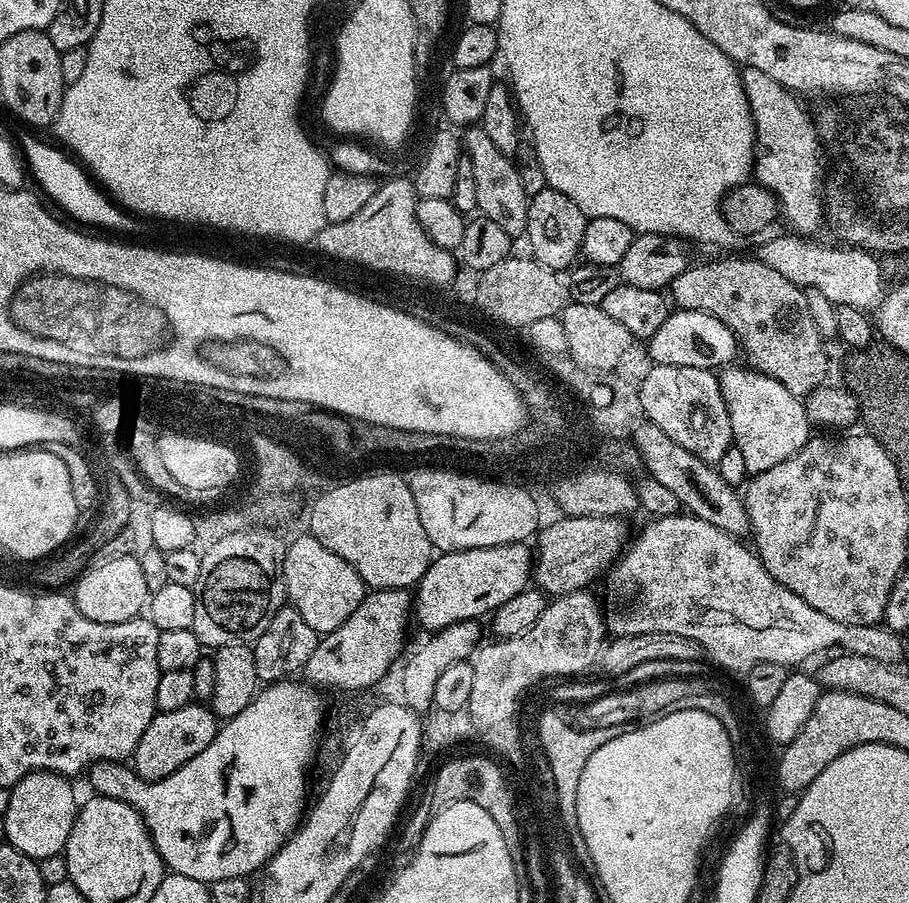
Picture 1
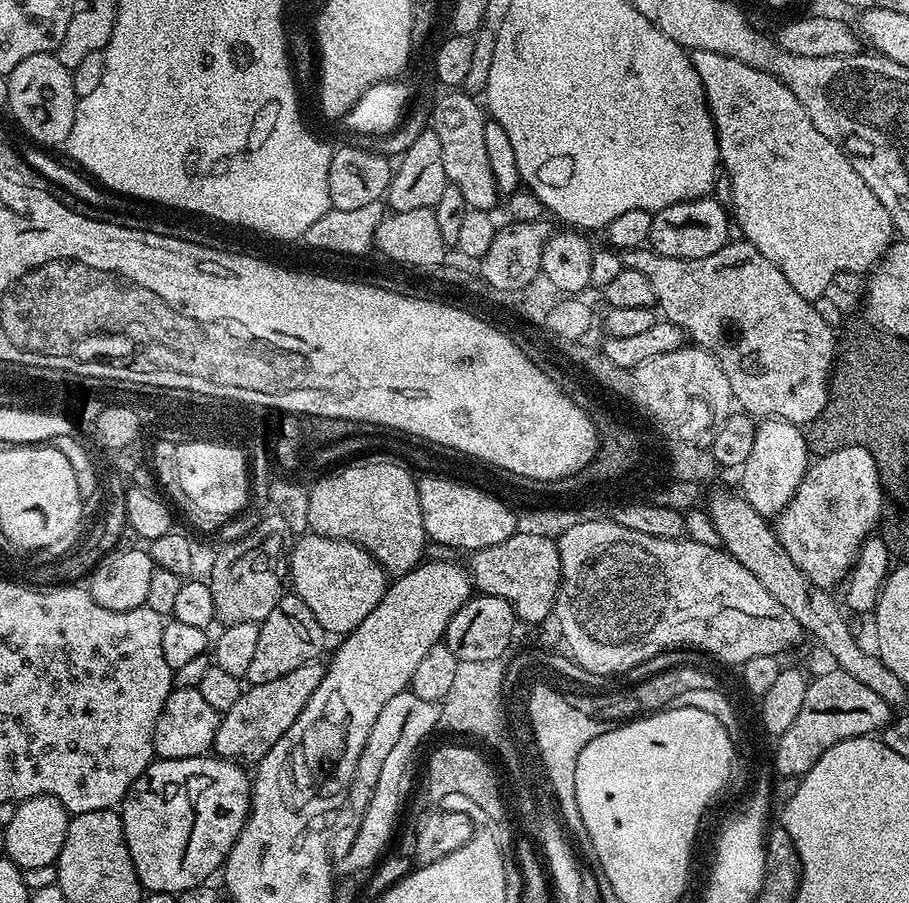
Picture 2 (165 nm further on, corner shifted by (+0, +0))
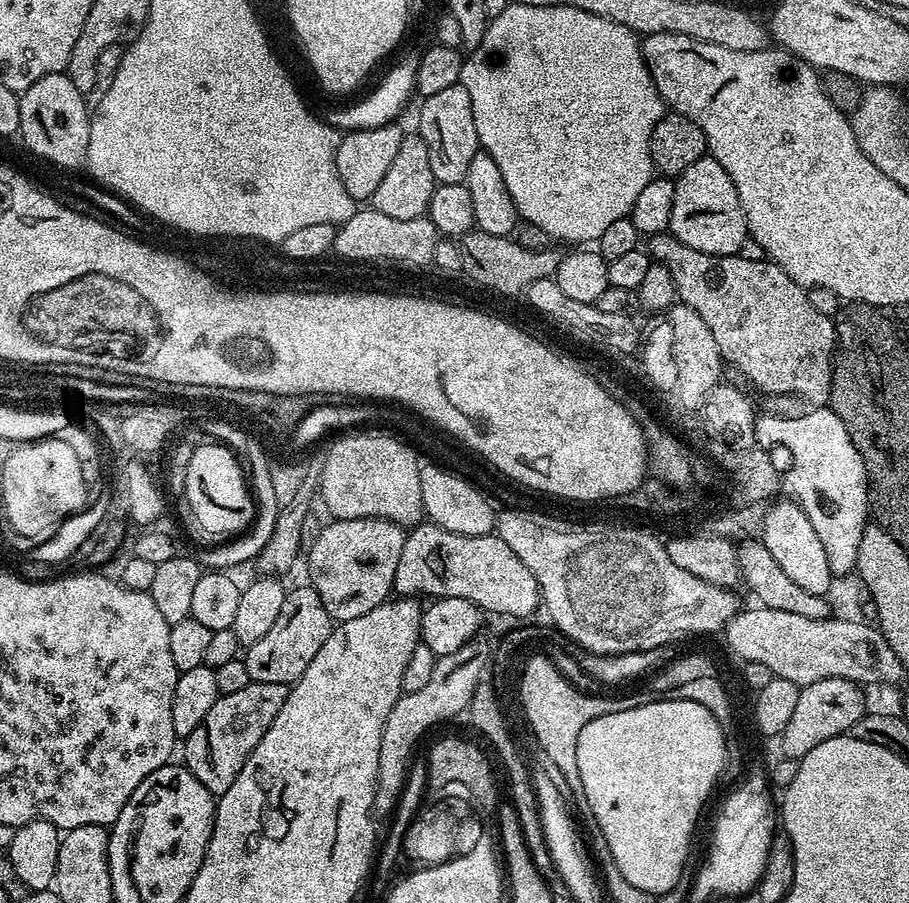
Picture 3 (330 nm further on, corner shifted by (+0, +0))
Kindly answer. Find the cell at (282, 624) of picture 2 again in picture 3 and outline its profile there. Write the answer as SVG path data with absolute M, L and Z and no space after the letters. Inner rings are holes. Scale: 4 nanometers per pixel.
M310 586L285 591L282 611L274 626L259 642L247 645L242 659L246 670L250 670L253 684L274 682L275 684L295 684L302 674L306 674L306 666L314 662L314 654L322 650L322 642L332 633L334 622L326 614L326 606L322 606L322 598Z

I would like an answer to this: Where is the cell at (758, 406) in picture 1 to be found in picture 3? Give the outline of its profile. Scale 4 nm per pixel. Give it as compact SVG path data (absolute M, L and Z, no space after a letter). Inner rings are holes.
M787 499L775 501L763 513L760 539L792 581L808 592L827 595L833 575L827 561L826 550L823 549L822 542L819 541L818 534L814 531L814 526L811 525L799 504L793 499Z

